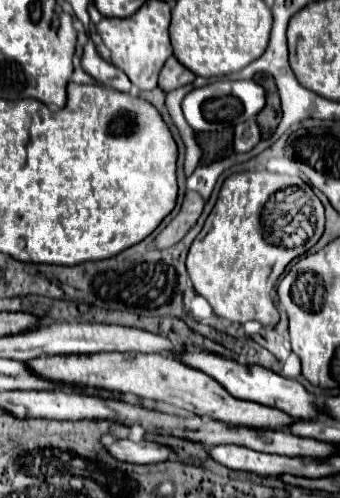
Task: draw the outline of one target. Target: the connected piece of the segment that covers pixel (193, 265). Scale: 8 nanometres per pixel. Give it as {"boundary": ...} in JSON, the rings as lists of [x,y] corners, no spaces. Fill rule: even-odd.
{"boundary":[[[268,170],[232,174],[224,180],[214,210],[210,212],[200,236],[188,250],[186,268],[192,278],[194,290],[210,302],[216,316],[236,324],[256,320],[264,326],[274,326],[278,322],[278,310],[270,298],[274,282],[294,258],[308,252],[318,242],[322,232],[324,206],[302,178],[288,178],[282,174],[272,174]]]}

